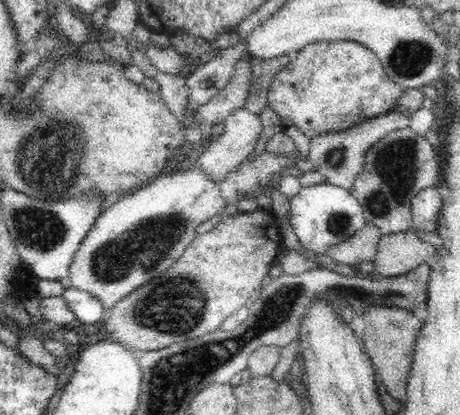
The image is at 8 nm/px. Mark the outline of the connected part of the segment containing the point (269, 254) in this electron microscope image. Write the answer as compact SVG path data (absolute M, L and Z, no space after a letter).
M264 205L254 212L237 212L232 216L222 212L218 216L220 222L211 231L197 236L184 247L182 255L161 276L137 287L109 311L106 312L102 302L94 295L74 287L65 289L63 293L68 308L84 325L104 320L108 336L137 354L158 351L173 343L196 339L218 330L227 317L250 304L253 293L261 287L264 277L270 275L270 268L280 257L283 246L277 217Z

